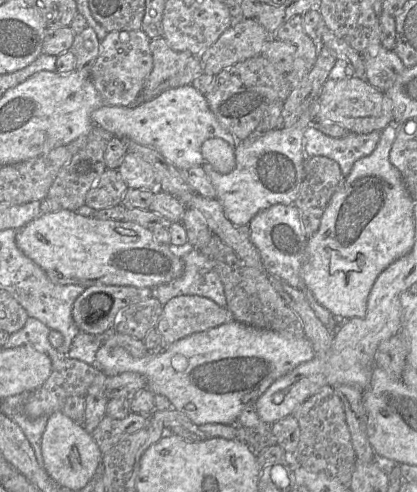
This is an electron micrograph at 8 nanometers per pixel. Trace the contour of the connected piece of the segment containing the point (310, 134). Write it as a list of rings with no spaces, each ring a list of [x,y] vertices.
[[[309,126],[305,129],[303,138],[306,159],[314,156],[332,159],[339,164],[343,176],[346,177],[358,159],[375,150],[380,131],[368,134],[349,132],[344,137],[334,138]]]

